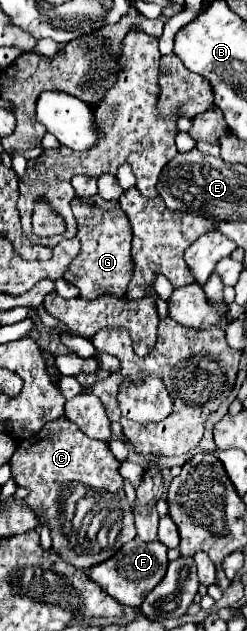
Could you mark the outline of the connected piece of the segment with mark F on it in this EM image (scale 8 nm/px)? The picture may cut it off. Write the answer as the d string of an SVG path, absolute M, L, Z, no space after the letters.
M138 538L130 540L128 544L124 544L118 554L114 554L110 560L96 564L94 568L90 568L88 576L98 582L106 592L110 592L112 598L116 598L120 604L130 606L130 608L140 608L142 600L162 582L162 576L166 576L166 568L168 568L168 548L154 540L154 542L142 542Z

